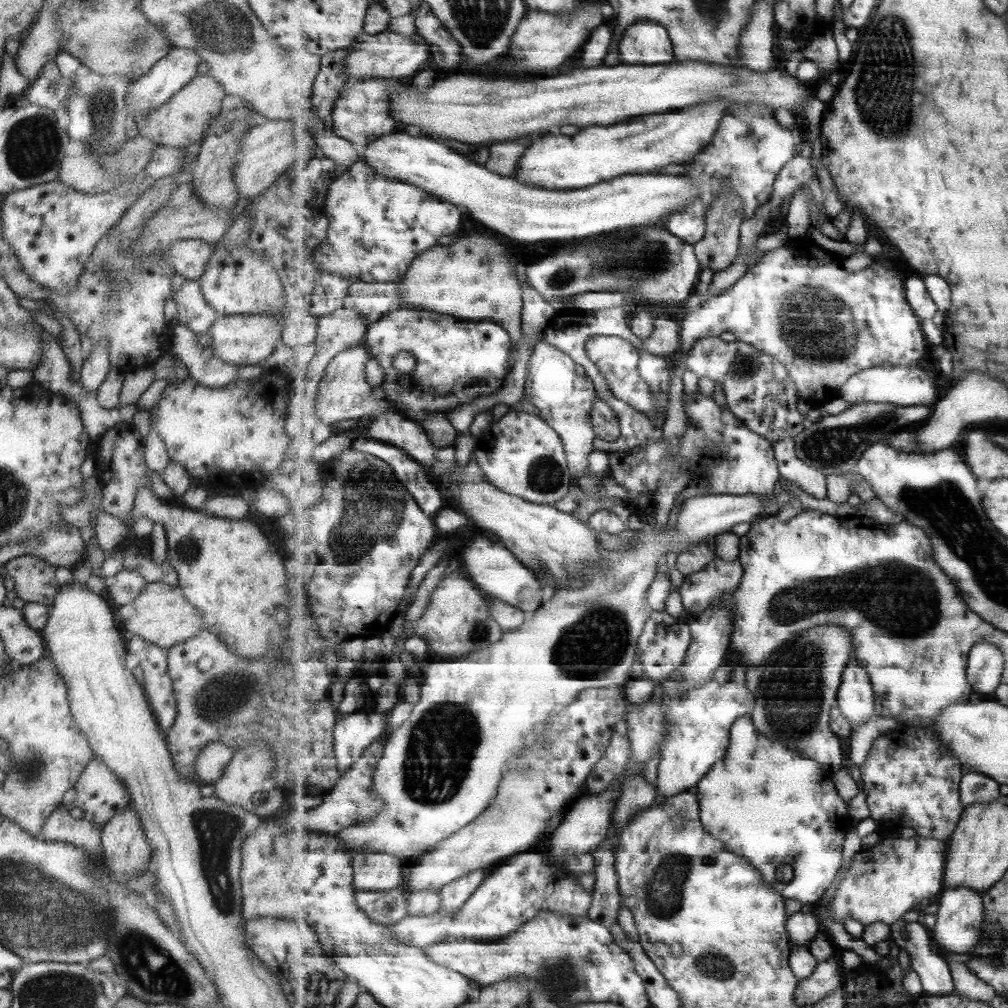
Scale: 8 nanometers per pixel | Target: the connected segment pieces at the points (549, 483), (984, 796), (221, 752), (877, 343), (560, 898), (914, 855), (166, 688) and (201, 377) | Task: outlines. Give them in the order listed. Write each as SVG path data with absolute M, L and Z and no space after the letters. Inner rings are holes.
M509 410L509 412L496 421L492 421L490 425L482 431L477 437L475 449L472 458L480 464L480 467L486 474L486 479L498 486L502 491L509 494L519 495L521 498L534 503L547 503L555 505L569 492L569 488L573 485L570 467L566 457L565 443L561 440L557 431L540 416L533 416L527 412L517 412L517 410Z
M965 771L961 781L962 801L965 806L981 803L983 806L1003 798L999 783L991 777L975 771Z
M212 741L199 751L195 759L195 772L201 784L212 785L222 774L233 756L233 748Z
M792 239L783 248L767 251L765 257L757 265L753 265L745 276L741 277L735 285L728 288L723 294L711 297L707 301L703 301L703 303L701 301L697 303L695 298L691 296L688 302L689 309L679 319L682 327L682 346L677 350L677 354L670 359L671 369L674 369L677 374L682 374L682 371L686 369L686 357L689 356L691 349L694 348L698 340L707 338L708 336L720 337L724 332L731 331L737 335L739 341L751 343L751 346L756 346L759 350L767 351L775 358L778 358L785 366L788 366L791 378L794 378L794 381L798 384L801 398L812 404L822 405L825 402L831 401L833 398L837 398L838 390L845 386L848 378L853 373L861 373L884 362L901 366L917 366L919 360L921 360L921 356L924 358L926 355L929 355L929 342L926 339L921 319L915 314L911 303L908 301L907 296L905 296L905 283L903 282L905 274L897 274L897 272L887 270L887 268L883 268L883 266L875 263L868 266L867 270L861 270L857 274L849 274L843 268L842 261L843 257L840 254L827 250L823 245L813 242L811 239Z
M559 879L555 892L546 900L545 908L568 915L587 917L591 908L592 892L585 892L578 880Z
M921 835L883 838L877 846L858 852L828 904L832 916L839 922L851 917L864 927L877 922L892 925L901 920L905 912L921 909L926 899L933 899L945 890L947 843Z
M129 635L126 649L139 658L143 672L143 691L148 705L163 731L170 729L176 715L173 684L167 673L166 652L163 648Z
M178 323L170 326L167 352L174 354L197 384L209 388L223 388L238 378L238 367L217 358L211 348L198 343L198 334Z

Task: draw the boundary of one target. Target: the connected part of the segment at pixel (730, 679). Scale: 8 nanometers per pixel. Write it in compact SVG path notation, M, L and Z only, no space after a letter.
M731 650L727 653L725 662L719 666L719 670L713 672L711 680L705 682L701 689L686 689L687 680L679 674L679 669L671 674L671 678L661 685L666 697L664 712L666 712L666 730L668 735L665 737L665 744L660 754L660 762L657 767L656 786L659 798L669 798L671 795L679 794L683 791L694 791L699 781L713 768L714 764L722 761L729 751L731 745L732 726L740 718L751 715L753 707L752 693L747 688L747 667L743 663L738 663L732 659Z

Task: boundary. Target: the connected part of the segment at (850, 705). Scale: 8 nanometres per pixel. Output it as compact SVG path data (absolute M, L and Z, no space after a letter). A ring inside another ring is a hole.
M853 652L838 694L837 705L851 726L863 724L877 713L875 690L869 673L858 662L859 654Z

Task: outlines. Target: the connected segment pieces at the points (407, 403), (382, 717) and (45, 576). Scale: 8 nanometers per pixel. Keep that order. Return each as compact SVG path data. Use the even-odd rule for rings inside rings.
M403 305L399 310L389 311L374 323L369 324L365 342L372 356L380 360L385 367L387 376L382 388L387 394L387 400L394 402L405 417L419 422L421 426L422 418L427 414L447 416L463 404L473 402L474 398L501 390L505 377L512 370L508 365L512 342L506 327L493 321L463 322L453 315L418 309L413 305ZM399 352L415 354L416 365L412 374L403 374L395 368L395 356Z
M355 712L335 722L335 755L342 776L387 732L388 713Z
M21 555L8 560L4 565L7 576L14 580L16 596L25 603L35 602L51 606L52 598L59 590L53 568L42 558Z

